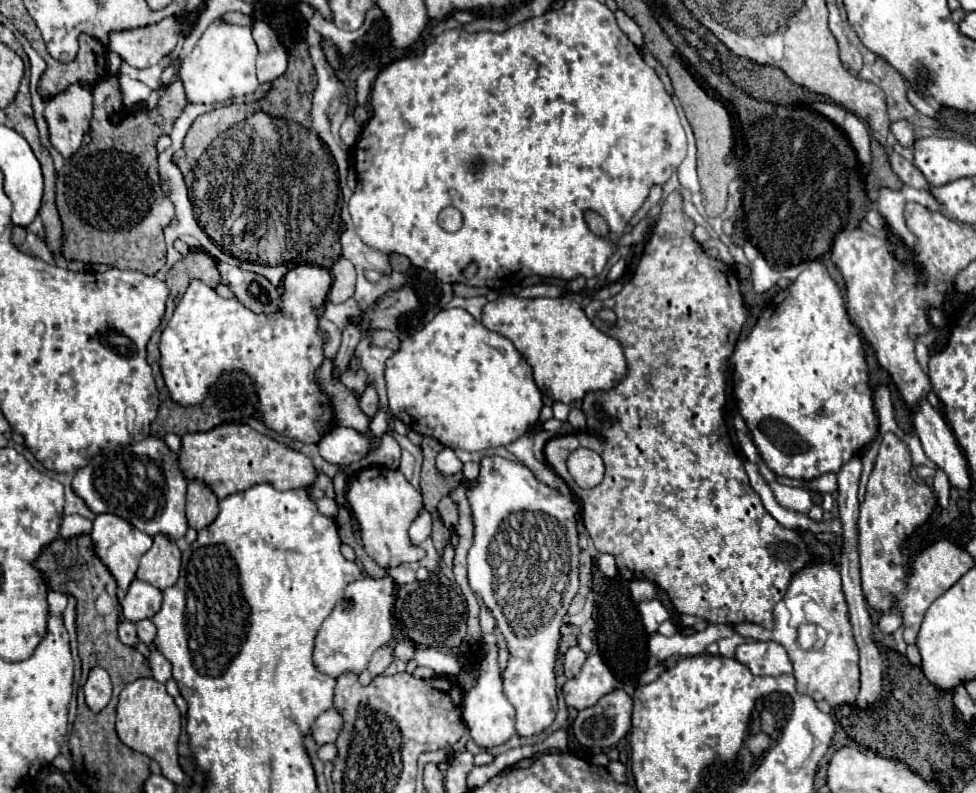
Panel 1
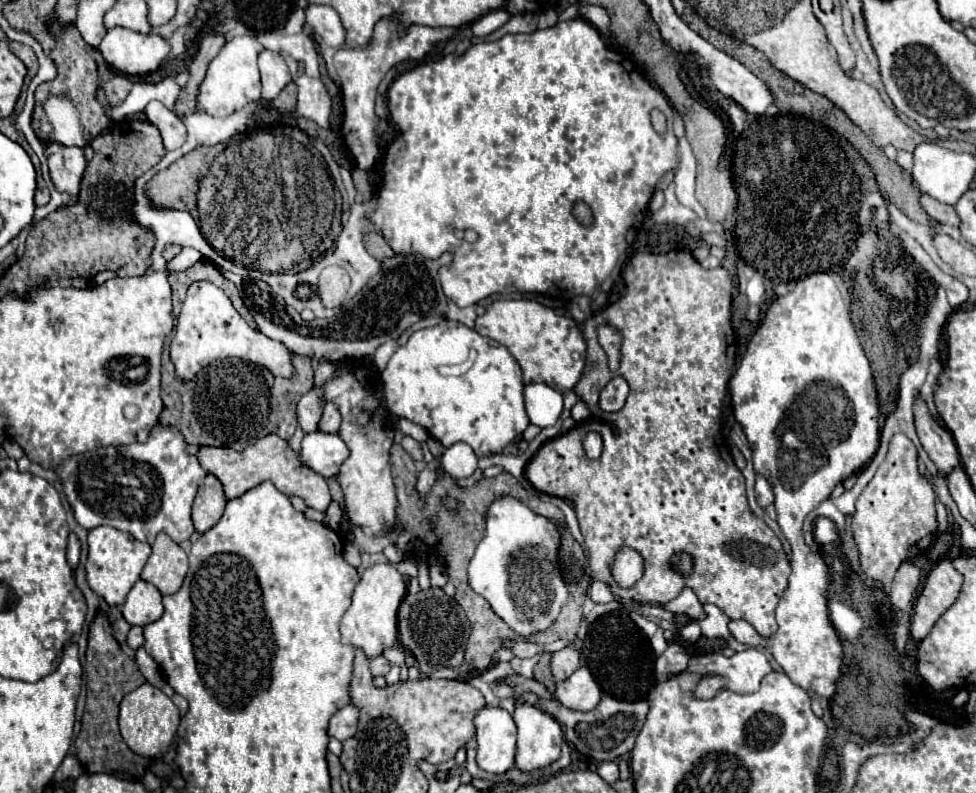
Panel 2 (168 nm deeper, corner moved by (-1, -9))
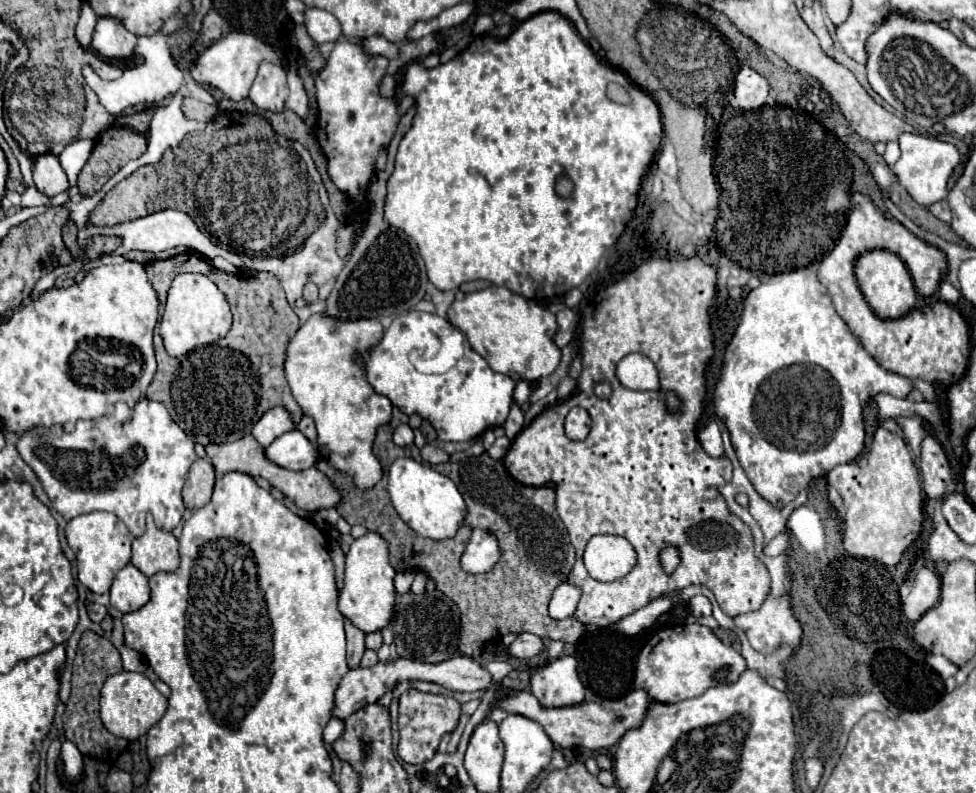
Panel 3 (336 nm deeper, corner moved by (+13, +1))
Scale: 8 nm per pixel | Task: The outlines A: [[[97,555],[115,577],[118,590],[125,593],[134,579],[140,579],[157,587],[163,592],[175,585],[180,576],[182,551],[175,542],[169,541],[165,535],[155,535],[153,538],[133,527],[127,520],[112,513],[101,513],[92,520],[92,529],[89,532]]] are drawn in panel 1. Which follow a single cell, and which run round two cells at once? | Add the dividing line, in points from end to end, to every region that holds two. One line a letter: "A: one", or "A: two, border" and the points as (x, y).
A: two, border (152, 538), (150, 547), (138, 560), (138, 567), (135, 573), (136, 578)

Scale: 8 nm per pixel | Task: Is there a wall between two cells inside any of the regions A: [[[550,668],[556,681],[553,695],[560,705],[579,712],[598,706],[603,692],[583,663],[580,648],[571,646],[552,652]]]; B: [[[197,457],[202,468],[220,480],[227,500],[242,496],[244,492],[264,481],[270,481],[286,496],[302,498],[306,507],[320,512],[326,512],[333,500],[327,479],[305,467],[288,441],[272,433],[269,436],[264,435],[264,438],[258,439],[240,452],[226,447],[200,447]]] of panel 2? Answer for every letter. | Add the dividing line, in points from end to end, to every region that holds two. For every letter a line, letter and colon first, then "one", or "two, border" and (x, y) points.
A: two, border (583, 663), (564, 679), (556, 682)
B: one

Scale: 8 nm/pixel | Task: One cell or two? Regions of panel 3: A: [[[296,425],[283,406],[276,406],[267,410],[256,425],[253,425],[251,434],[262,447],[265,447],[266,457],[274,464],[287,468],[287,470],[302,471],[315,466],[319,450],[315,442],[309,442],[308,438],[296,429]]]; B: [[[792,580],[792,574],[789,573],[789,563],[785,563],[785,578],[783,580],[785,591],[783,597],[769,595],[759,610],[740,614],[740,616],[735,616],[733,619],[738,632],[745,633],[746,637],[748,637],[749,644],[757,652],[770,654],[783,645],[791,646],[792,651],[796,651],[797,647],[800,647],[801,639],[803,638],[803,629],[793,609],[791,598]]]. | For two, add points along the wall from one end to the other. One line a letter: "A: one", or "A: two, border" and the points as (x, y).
A: two, border (295, 429), (285, 431), (265, 447)
B: one

